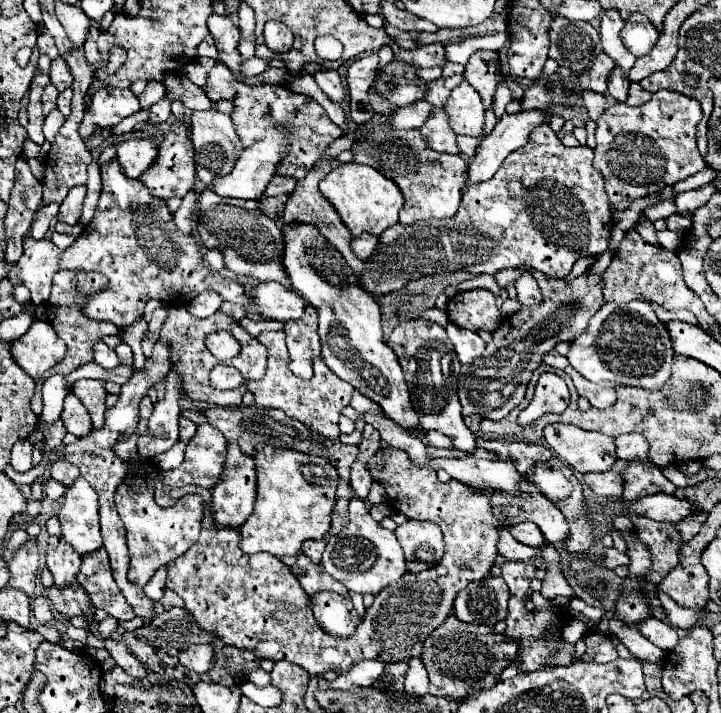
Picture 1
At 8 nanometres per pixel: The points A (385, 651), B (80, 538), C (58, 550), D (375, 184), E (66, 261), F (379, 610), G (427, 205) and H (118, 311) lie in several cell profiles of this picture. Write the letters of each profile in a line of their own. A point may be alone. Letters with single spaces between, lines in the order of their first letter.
A F
B
C
D
E H
G

